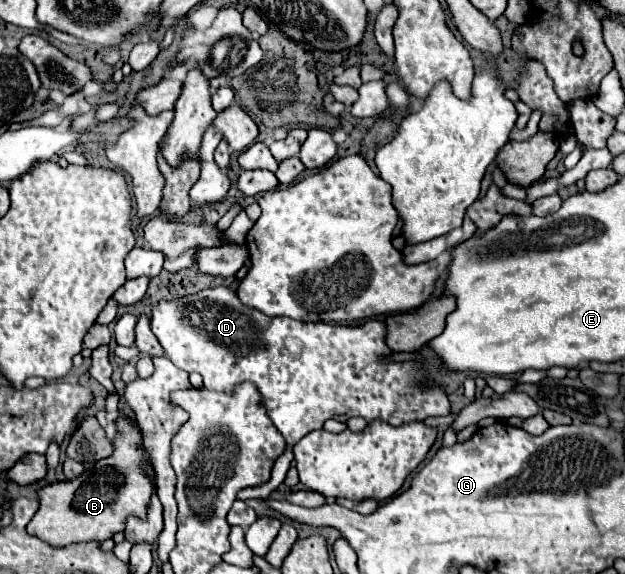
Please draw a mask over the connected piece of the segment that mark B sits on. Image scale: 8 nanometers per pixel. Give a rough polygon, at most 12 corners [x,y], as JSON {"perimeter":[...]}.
{"perimeter":[[116,420],[114,454],[40,490],[28,532],[106,540],[146,516],[142,432]]}

